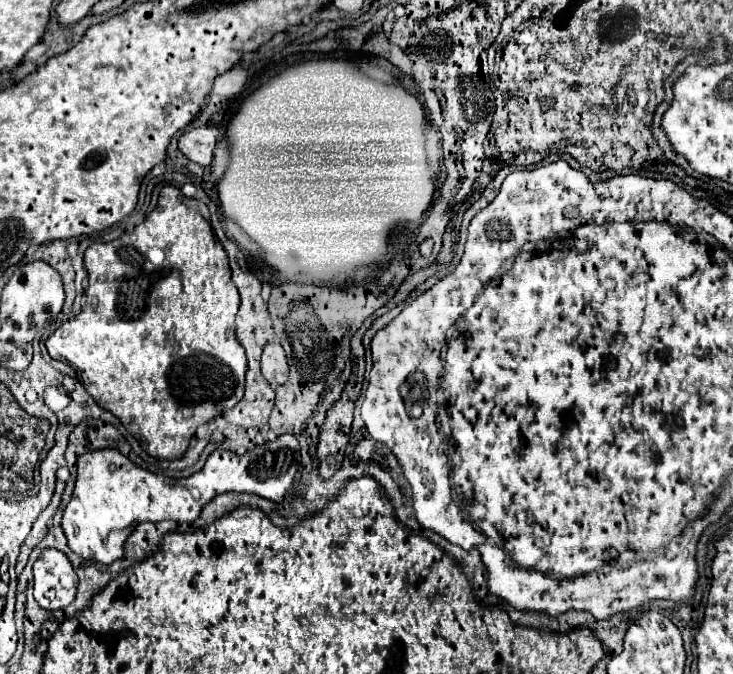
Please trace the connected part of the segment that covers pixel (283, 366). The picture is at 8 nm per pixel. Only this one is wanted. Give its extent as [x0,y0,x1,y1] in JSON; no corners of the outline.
[261,344,289,386]

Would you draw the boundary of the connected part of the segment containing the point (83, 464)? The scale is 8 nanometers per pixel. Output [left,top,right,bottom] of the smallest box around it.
[61,450,275,564]

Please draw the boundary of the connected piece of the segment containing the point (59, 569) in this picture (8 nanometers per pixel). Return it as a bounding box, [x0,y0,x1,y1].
[33,548,77,612]

